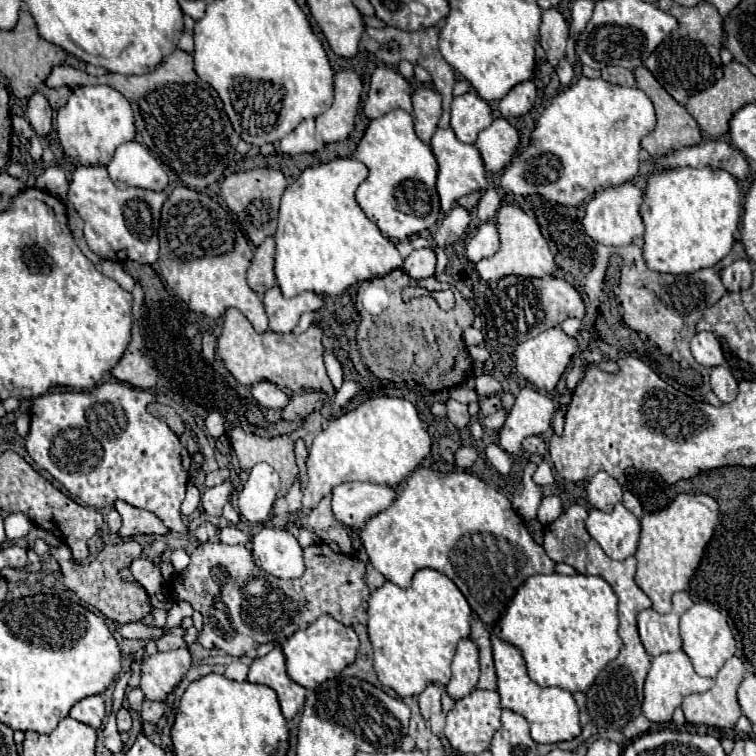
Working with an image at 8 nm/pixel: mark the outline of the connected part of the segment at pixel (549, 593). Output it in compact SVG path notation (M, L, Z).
M534 575L516 591L502 619L494 625L494 633L522 651L528 675L540 687L586 693L622 647L616 609L618 597L602 577Z

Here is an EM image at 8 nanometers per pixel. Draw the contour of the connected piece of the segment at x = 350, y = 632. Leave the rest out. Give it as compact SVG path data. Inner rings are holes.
M322 615L316 623L312 623L304 631L296 631L284 645L282 651L286 655L286 667L290 679L294 679L298 685L306 689L316 689L324 681L336 677L342 669L354 663L358 653L360 639L352 627L342 625L330 615Z

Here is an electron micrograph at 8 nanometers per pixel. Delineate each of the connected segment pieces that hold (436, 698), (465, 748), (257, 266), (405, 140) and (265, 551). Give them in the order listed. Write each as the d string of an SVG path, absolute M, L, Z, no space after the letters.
M428 685L420 693L418 705L420 705L420 713L426 721L430 719L432 713L440 713L440 697L442 697L442 687L440 685Z
M472 691L468 697L460 699L454 703L452 711L446 717L446 729L444 735L448 737L450 745L454 749L458 749L460 753L466 755L474 755L474 753L482 753L490 747L492 735L500 729L500 695L496 691Z
M266 237L266 241L256 249L252 267L248 271L248 285L258 293L264 295L268 289L276 285L276 275L274 275L274 239Z
M394 109L370 121L354 157L370 169L368 179L356 191L356 199L366 217L372 219L386 237L406 239L436 225L440 215L440 199L436 193L438 163L430 145L416 137L414 117L410 113Z
M262 527L252 537L254 563L280 579L294 579L304 573L302 547L286 529Z

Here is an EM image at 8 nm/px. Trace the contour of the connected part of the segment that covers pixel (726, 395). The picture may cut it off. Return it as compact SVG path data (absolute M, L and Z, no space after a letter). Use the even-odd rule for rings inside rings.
M722 365L714 367L710 373L710 385L722 403L730 403L736 399L738 383L736 383L736 379L728 367L722 367Z

